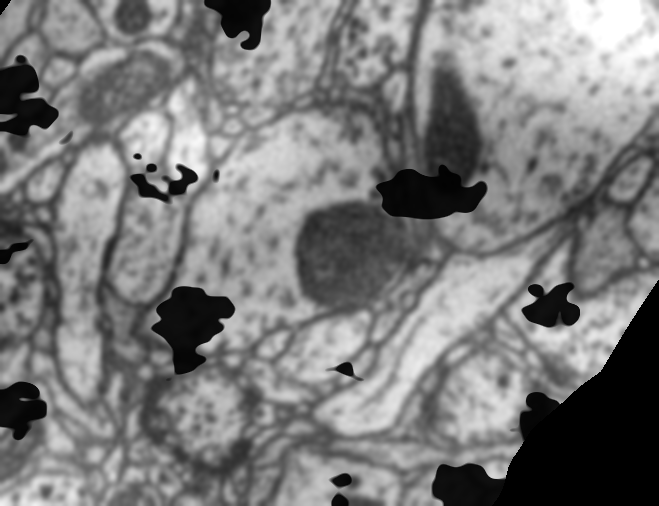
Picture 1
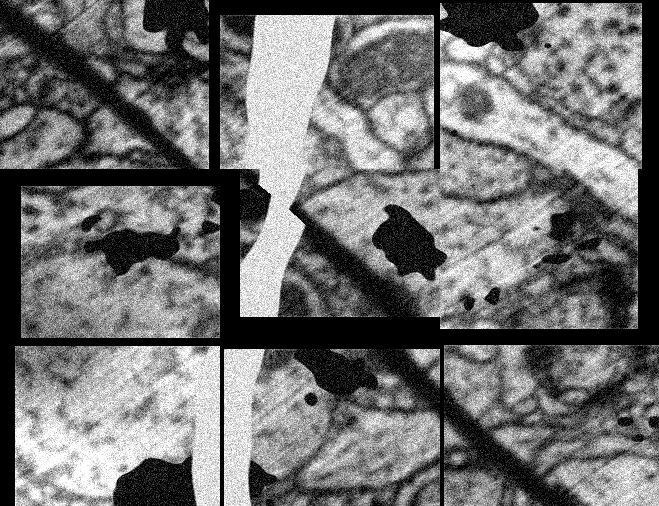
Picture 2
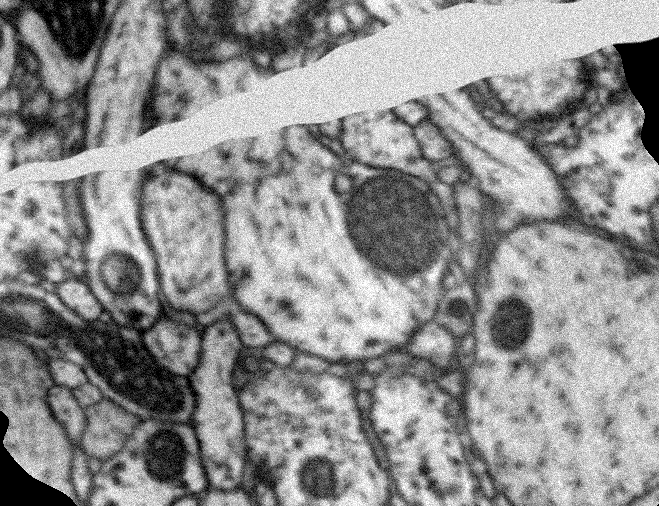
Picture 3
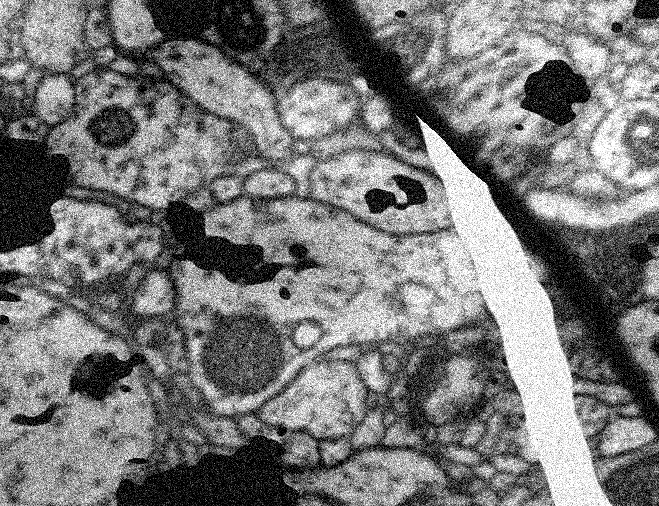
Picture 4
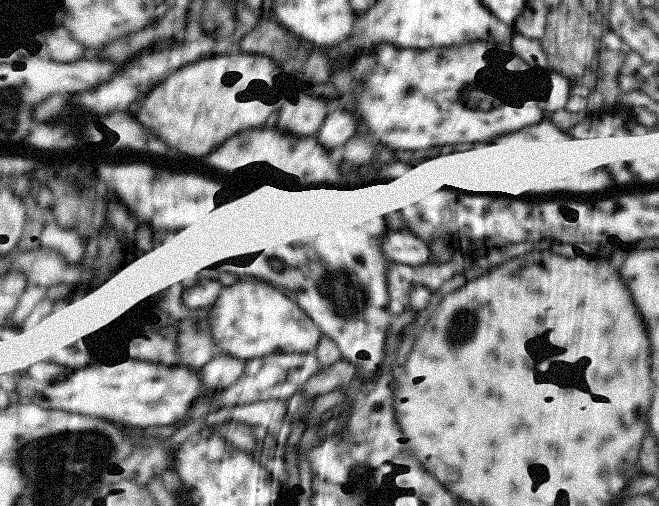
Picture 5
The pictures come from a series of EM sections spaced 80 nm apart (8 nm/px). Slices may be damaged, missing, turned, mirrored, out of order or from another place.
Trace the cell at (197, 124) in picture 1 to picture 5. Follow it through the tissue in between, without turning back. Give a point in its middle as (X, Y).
(438, 14)

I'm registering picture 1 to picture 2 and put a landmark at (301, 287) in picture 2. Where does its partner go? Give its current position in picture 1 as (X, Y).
(425, 164)

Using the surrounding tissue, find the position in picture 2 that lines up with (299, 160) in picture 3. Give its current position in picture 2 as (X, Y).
(449, 286)

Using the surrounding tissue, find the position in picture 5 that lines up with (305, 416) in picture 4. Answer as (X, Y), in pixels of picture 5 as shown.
(278, 338)

